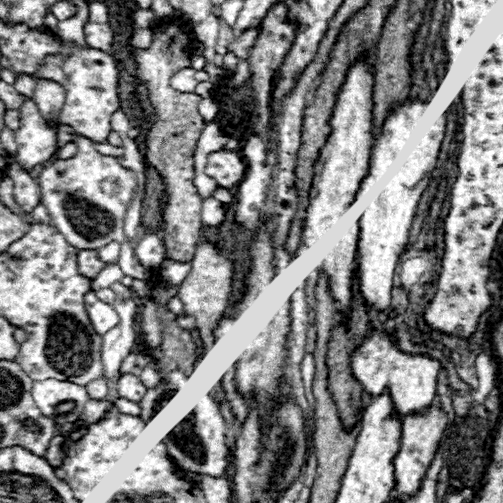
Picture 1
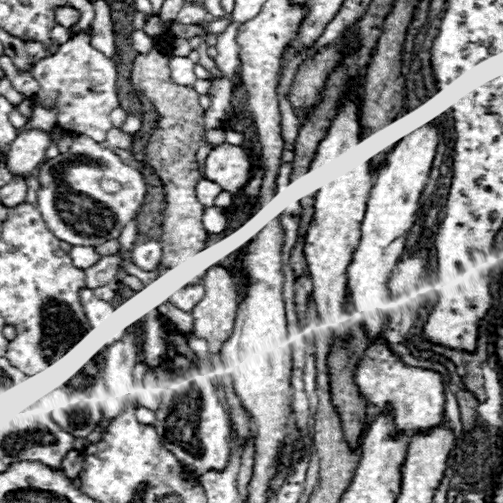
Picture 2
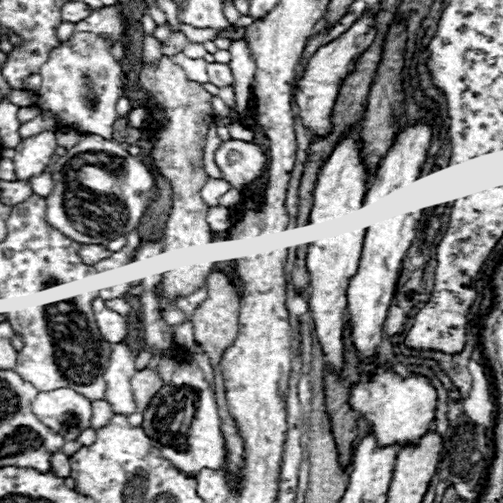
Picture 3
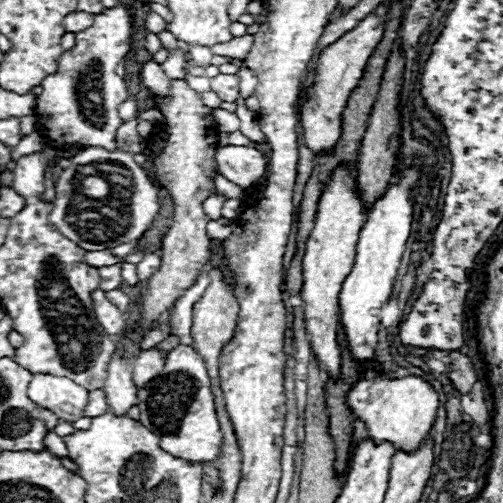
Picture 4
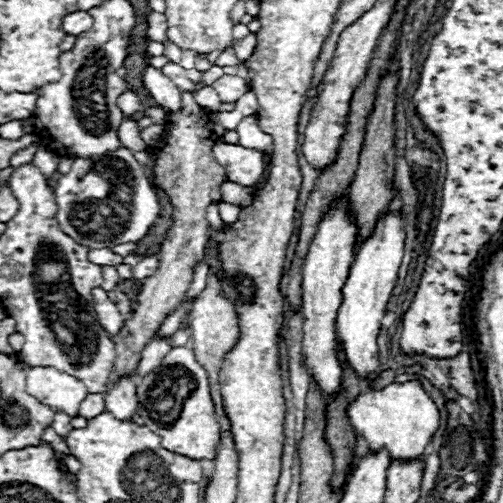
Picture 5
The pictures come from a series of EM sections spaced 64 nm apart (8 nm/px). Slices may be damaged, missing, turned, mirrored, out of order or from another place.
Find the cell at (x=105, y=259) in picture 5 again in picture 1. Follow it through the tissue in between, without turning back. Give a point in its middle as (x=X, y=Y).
(x=88, y=265)

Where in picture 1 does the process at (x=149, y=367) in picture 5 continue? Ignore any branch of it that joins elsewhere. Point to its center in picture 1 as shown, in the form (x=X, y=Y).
(x=129, y=387)

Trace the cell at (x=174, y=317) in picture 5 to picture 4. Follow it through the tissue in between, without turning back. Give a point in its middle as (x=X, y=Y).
(x=151, y=340)

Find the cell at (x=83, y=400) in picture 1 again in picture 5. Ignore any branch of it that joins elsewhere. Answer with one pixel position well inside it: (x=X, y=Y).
(x=51, y=387)

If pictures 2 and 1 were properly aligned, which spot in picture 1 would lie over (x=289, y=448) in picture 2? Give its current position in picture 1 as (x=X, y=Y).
(x=286, y=448)

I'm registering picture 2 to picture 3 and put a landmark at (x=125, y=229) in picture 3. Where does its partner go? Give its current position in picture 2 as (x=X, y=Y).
(x=118, y=232)

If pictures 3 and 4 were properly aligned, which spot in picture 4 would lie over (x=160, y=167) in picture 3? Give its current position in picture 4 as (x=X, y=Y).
(x=162, y=177)

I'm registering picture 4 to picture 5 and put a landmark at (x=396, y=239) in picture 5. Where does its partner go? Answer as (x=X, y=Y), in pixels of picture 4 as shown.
(x=396, y=239)

